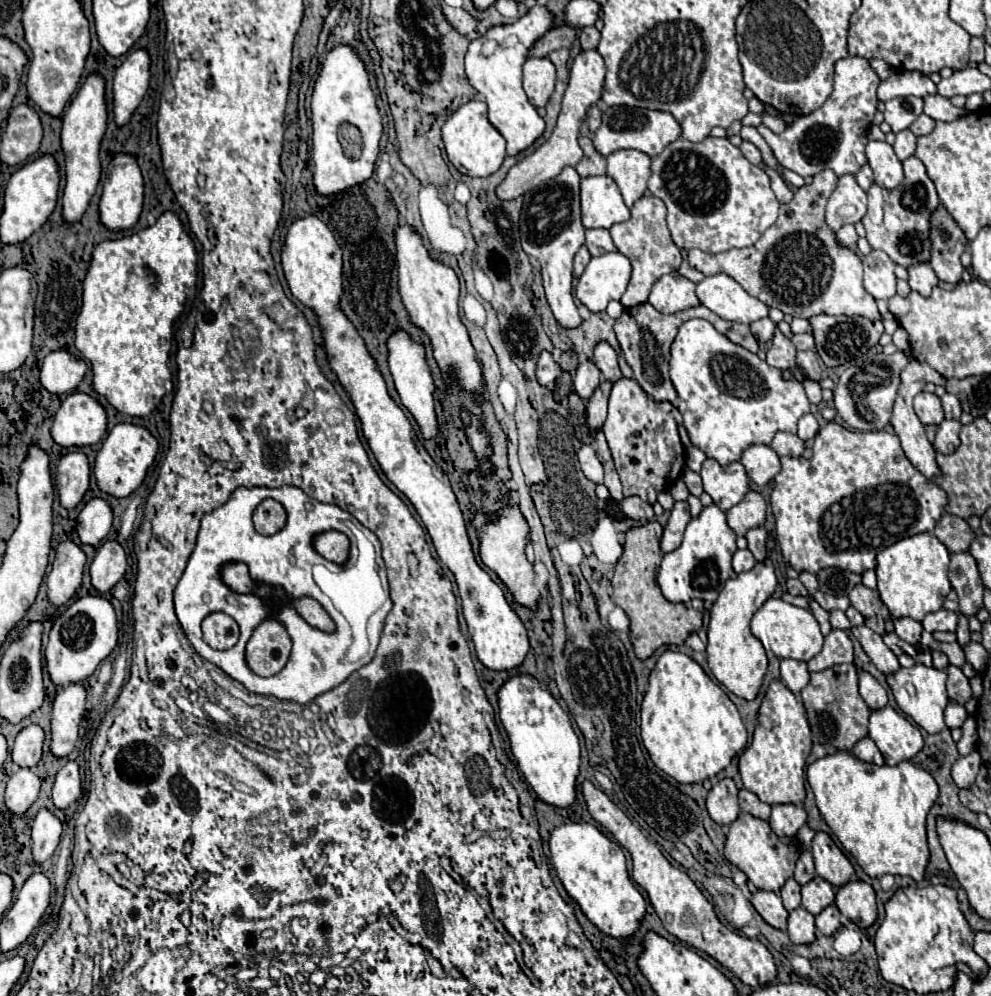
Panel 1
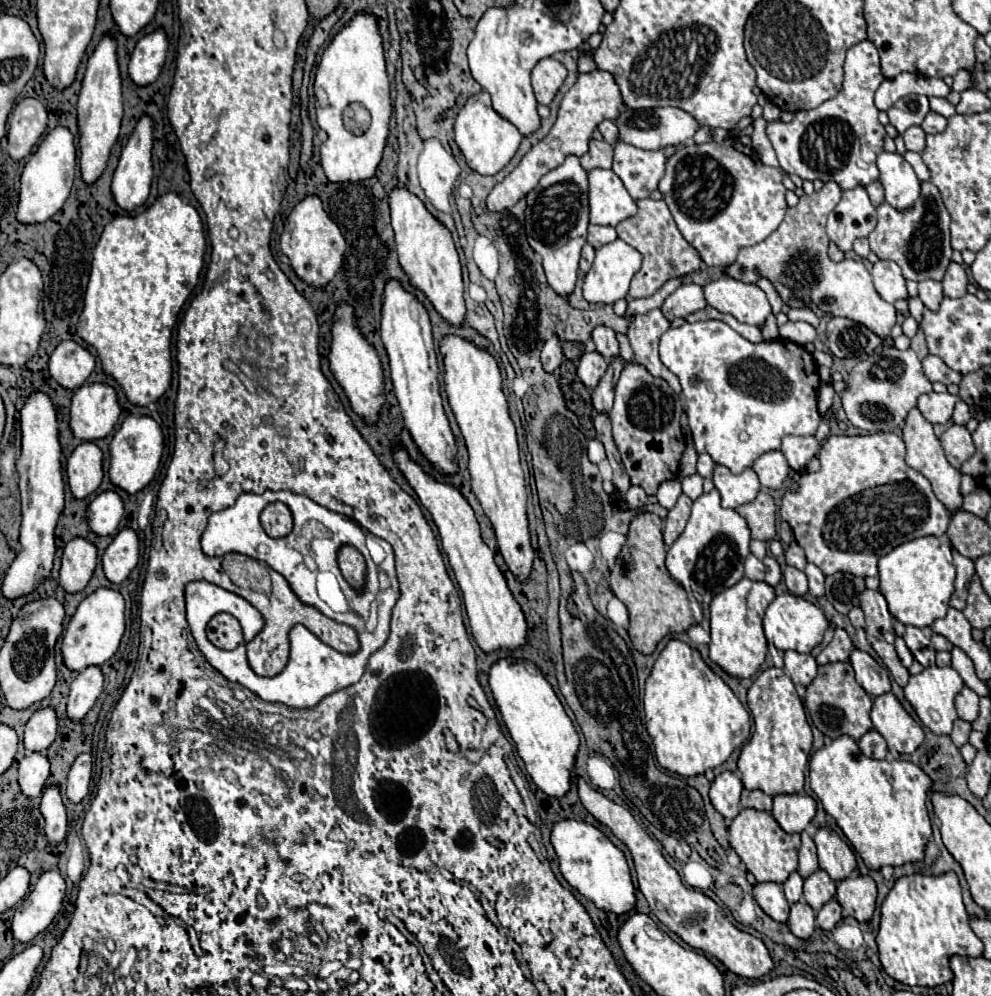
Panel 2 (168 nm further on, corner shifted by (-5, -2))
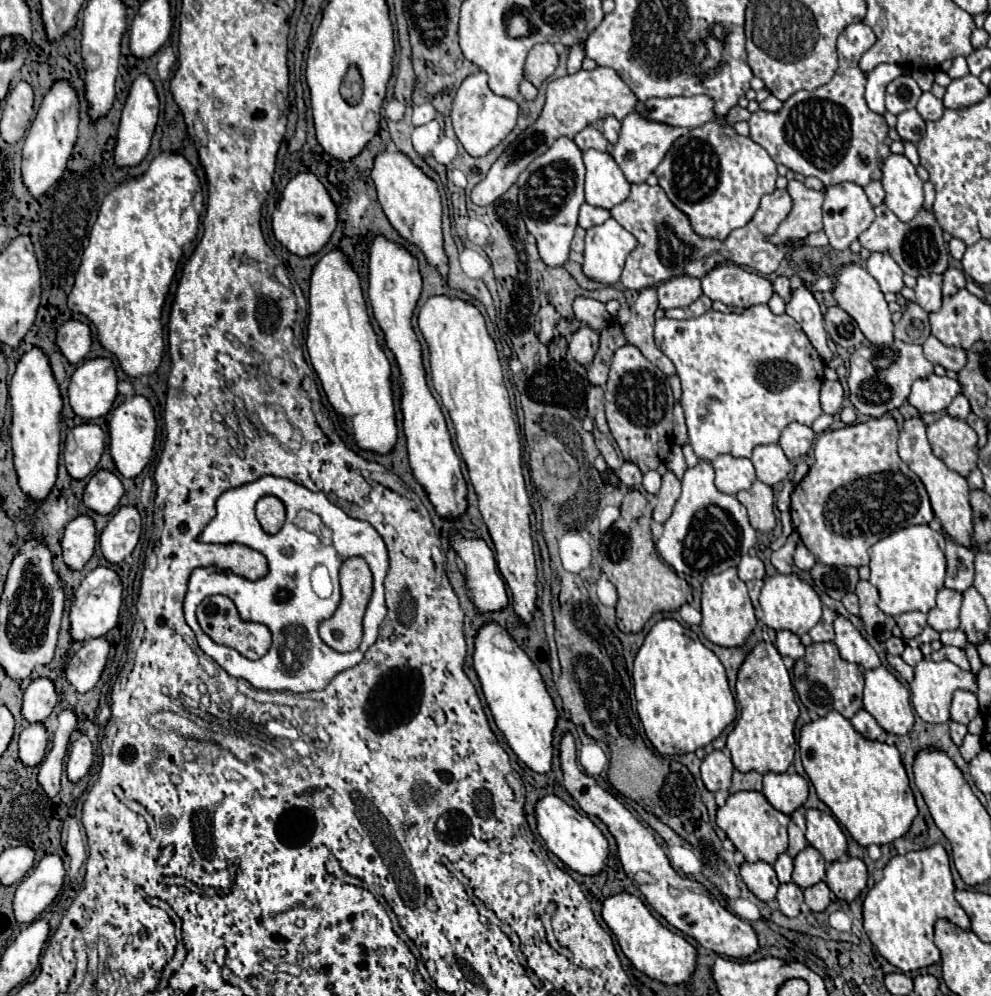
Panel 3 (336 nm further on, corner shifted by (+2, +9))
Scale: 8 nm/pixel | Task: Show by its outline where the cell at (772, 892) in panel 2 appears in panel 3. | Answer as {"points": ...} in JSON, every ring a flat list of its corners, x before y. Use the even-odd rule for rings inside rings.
{"points":[[756,861,756,863,744,863,740,867,740,877,746,883,746,887,764,903,772,903,776,899,776,891,780,887,774,869,764,863,764,861]]}

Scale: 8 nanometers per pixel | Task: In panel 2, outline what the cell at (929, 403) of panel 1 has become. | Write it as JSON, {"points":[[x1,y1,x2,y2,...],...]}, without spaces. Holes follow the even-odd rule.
{"points":[[929,392,929,394,919,396,917,408,925,416,925,420,929,420,931,424,947,424,951,420,953,408,959,400,961,400,959,396,953,396,949,392,943,392,943,394]]}

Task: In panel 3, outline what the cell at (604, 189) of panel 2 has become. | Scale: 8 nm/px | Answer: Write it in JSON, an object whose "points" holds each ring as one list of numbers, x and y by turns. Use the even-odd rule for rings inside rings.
{"points":[[588,149,584,153,586,165,586,203,602,209,626,201,630,195,630,183,616,165,610,153]]}

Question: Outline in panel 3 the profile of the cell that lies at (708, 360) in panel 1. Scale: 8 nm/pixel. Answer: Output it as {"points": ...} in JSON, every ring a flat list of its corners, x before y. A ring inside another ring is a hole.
{"points":[[756,305,746,309,742,315,726,315,726,313,718,313,714,309,710,309,708,313,694,317,694,319,656,319,656,329,654,329,654,341,658,345,658,349,674,363,678,377,682,381,682,409,686,415,686,425,688,425,688,437,690,437,690,445,694,449,694,453,702,459,702,461,712,461,716,459,716,455,732,455,732,457,750,457,752,449,756,445,766,445,766,443,778,443,778,437,782,433,782,429,792,423,804,423,804,425,812,425,820,415,820,401,818,401,818,393,820,393,820,385,824,379,824,363,820,361,820,355,816,353,816,349,810,345,806,333,800,329,800,325,796,325,796,321,790,315,774,315,768,305]]}

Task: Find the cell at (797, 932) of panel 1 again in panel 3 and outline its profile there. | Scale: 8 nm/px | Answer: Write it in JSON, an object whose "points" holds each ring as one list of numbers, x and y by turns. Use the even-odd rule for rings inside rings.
{"points":[[788,883,788,885,780,885,776,901,778,901,778,909,786,917,796,917,800,913,802,903,804,903,804,895,796,883]]}

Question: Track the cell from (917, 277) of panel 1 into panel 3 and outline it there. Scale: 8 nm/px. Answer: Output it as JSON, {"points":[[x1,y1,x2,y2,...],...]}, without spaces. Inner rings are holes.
{"points":[[932,273,928,277,920,277,918,285,916,285,916,303,924,309,924,311,936,311,940,309,942,303,942,277]]}

